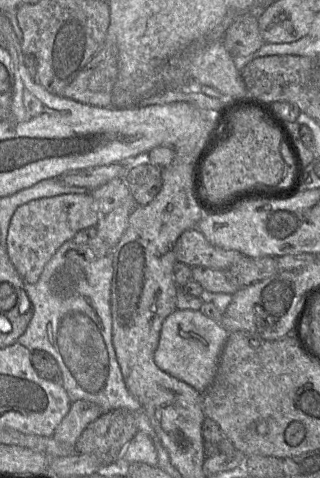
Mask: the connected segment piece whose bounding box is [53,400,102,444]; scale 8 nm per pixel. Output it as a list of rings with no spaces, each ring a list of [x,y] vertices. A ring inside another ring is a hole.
[[[78,400],[54,431],[53,438],[64,444],[76,444],[84,429],[102,414],[97,404]]]

